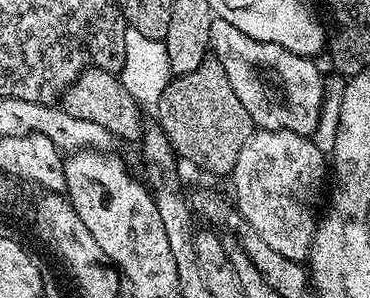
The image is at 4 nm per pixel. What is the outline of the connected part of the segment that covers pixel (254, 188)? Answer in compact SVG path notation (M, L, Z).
M258 128L236 160L232 173L236 198L234 202L239 213L253 229L264 237L272 250L284 254L289 260L305 261L310 255L310 243L314 241L316 215L314 207L318 204L318 191L322 188L322 179L328 176L328 156L314 145L308 136L301 136L288 130L268 130Z

